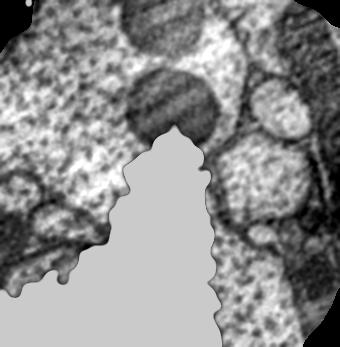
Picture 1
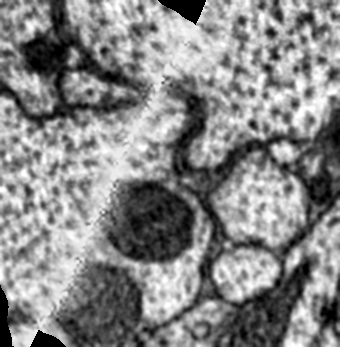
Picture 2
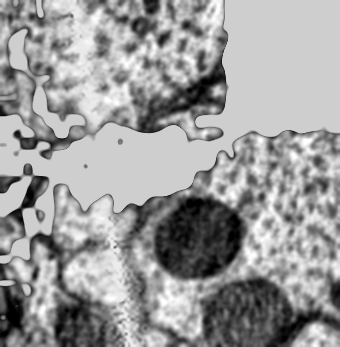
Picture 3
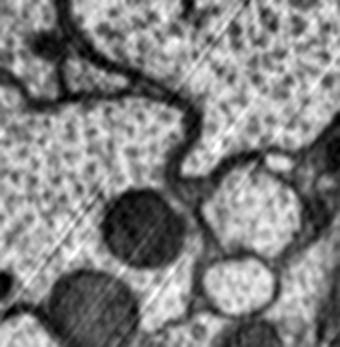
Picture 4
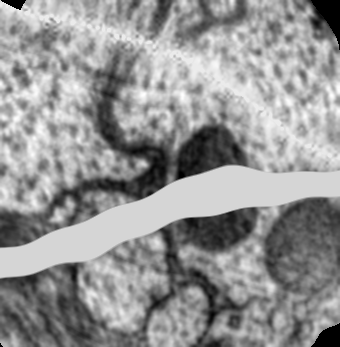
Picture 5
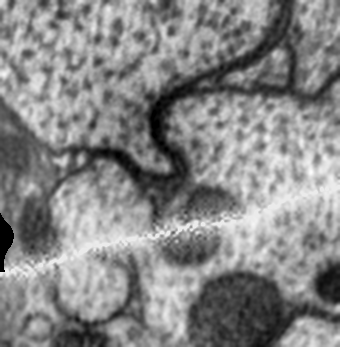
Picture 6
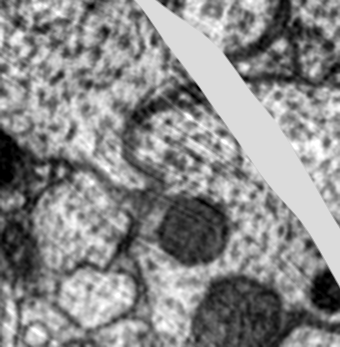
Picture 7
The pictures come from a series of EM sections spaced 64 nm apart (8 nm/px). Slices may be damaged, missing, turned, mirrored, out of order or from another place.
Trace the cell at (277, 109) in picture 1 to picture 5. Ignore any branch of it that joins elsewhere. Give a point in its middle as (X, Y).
(179, 324)

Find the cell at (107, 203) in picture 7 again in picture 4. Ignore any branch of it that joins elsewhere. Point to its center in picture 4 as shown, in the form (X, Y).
(252, 211)

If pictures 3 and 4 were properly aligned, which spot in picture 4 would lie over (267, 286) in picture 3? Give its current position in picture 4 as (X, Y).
(74, 278)

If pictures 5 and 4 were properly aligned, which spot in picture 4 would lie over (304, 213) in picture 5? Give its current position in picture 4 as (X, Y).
(76, 283)

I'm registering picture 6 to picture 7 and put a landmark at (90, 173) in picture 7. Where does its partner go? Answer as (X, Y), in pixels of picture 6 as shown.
(115, 158)

